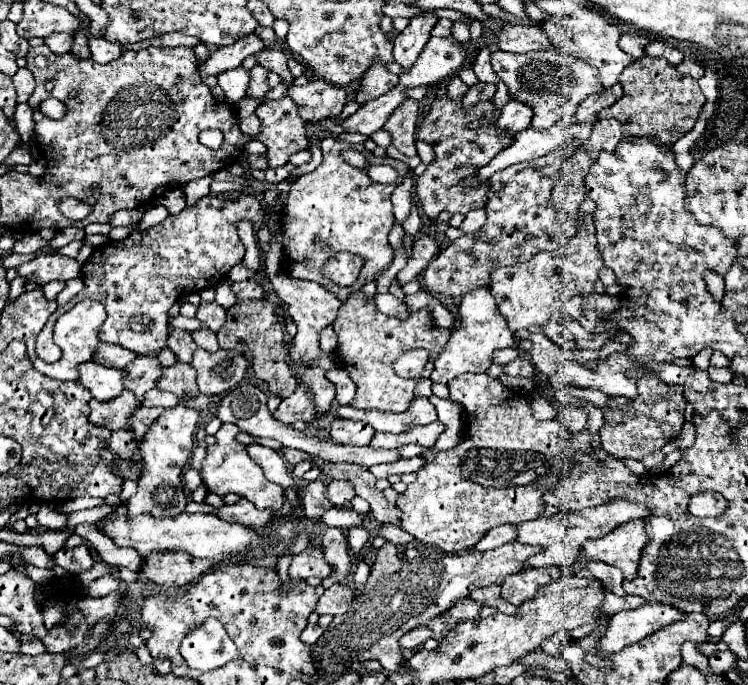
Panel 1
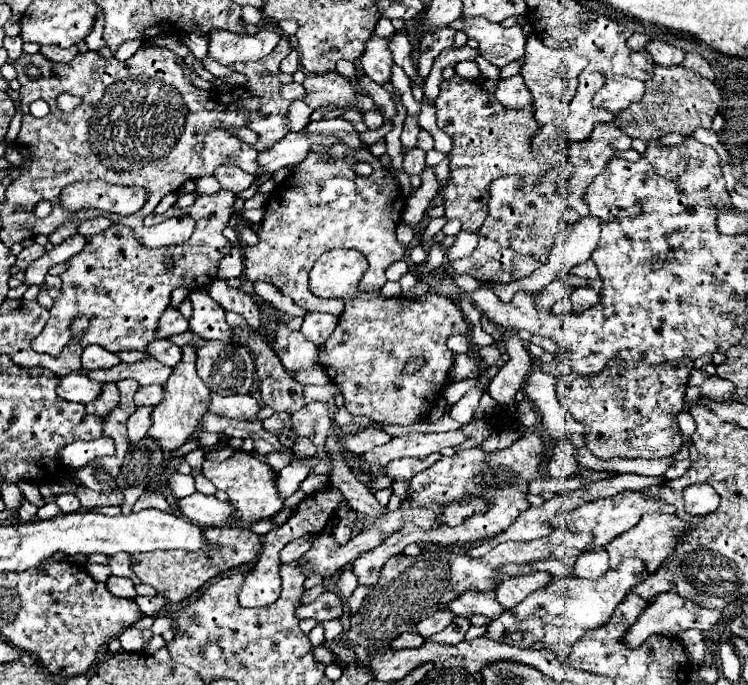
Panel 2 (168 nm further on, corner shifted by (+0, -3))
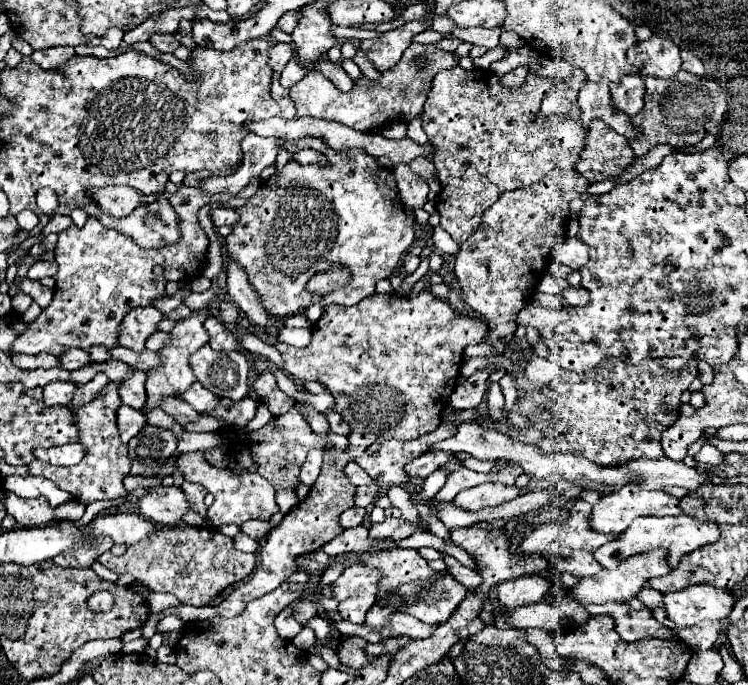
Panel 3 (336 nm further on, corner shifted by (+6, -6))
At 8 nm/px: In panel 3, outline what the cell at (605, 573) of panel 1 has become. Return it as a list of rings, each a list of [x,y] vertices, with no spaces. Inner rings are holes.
[[[574,552],[570,558],[564,558],[558,562],[562,570],[574,574],[576,578],[586,578],[586,576],[596,576],[602,566],[594,560],[590,552]]]

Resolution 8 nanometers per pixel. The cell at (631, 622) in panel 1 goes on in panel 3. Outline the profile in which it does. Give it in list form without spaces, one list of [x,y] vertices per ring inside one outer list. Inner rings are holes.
[[[706,584],[664,594],[666,616],[678,628],[690,628],[704,620],[722,620],[732,612],[732,606],[730,592]]]

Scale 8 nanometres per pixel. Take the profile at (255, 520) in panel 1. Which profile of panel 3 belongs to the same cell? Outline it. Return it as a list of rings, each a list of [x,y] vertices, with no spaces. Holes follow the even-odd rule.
[[[156,486],[148,496],[138,500],[138,512],[160,526],[184,524],[184,514],[192,510],[186,494],[176,486]]]

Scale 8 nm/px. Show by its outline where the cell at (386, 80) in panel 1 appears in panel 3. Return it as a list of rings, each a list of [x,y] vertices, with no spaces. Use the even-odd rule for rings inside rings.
[[[426,20],[408,22],[398,30],[380,34],[378,38],[362,40],[360,50],[372,60],[372,64],[378,72],[386,72],[386,70],[390,70],[392,66],[398,64],[402,52],[410,46],[410,38],[418,32],[424,32],[426,28],[428,28]]]

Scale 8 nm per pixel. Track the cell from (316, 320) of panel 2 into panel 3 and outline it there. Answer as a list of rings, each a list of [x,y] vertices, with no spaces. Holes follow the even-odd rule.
[[[282,328],[278,332],[278,338],[280,342],[284,344],[292,344],[292,346],[308,346],[310,340],[312,340],[312,330],[310,328]]]

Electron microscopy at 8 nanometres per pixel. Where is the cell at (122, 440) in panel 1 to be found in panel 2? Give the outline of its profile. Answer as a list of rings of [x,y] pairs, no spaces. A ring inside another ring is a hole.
[[[100,437],[96,441],[74,441],[60,451],[60,463],[72,469],[80,469],[90,459],[112,453],[114,453],[114,441],[110,437]]]

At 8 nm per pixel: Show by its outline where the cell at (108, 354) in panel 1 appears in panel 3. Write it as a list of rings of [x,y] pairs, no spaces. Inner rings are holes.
[[[72,348],[70,352],[66,352],[66,356],[60,356],[60,362],[62,362],[62,368],[66,368],[66,370],[78,370],[78,368],[92,364],[90,354],[82,352],[78,348]]]

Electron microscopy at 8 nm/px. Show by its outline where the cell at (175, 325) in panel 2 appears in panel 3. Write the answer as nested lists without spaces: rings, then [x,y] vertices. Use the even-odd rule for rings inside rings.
[[[134,308],[134,312],[128,312],[126,320],[122,322],[122,334],[118,338],[118,346],[130,350],[142,350],[148,336],[156,332],[156,326],[162,318],[164,314],[158,308]]]

